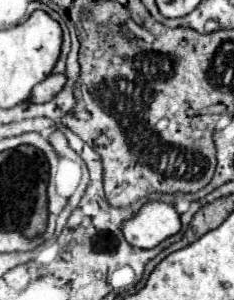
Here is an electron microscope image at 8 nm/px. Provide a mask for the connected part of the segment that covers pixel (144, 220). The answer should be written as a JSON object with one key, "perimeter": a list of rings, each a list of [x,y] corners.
{"perimeter":[[[161,201],[145,203],[139,209],[139,213],[121,223],[121,231],[127,243],[141,249],[151,249],[159,245],[167,237],[175,235],[179,229],[181,229],[179,213],[175,211],[173,205]]]}

